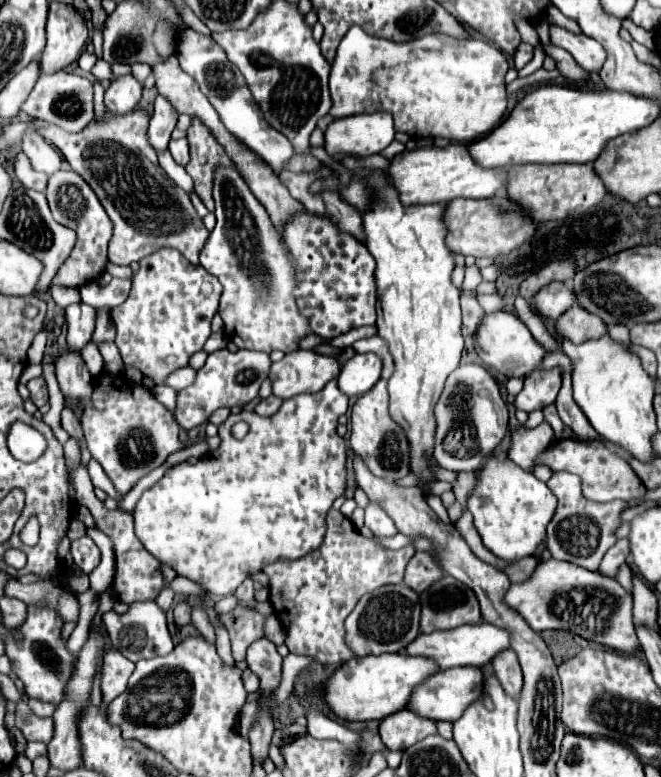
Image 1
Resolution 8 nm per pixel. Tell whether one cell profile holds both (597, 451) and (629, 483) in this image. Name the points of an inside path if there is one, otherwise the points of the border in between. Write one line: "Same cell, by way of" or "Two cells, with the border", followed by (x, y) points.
Same cell, by way of (600, 451)

